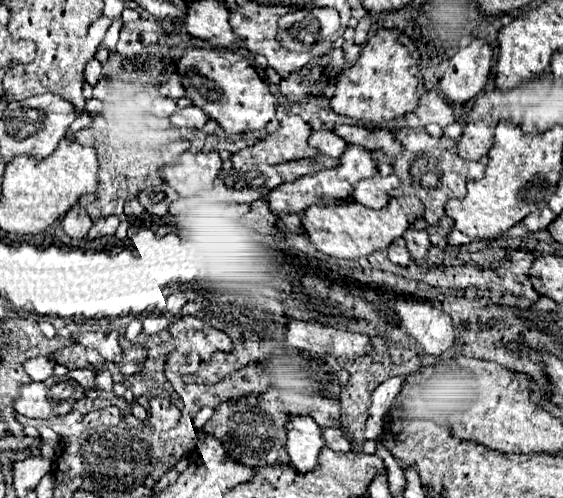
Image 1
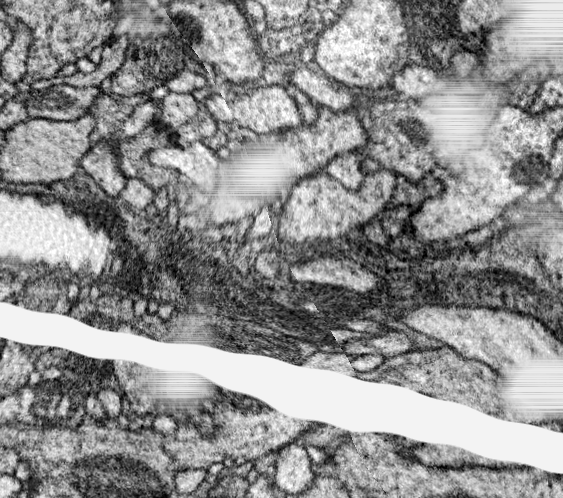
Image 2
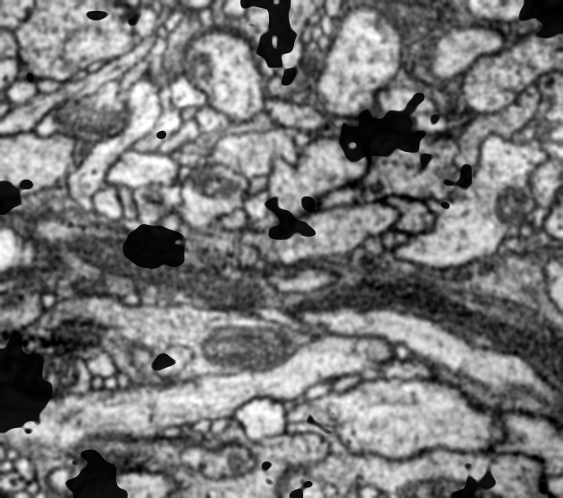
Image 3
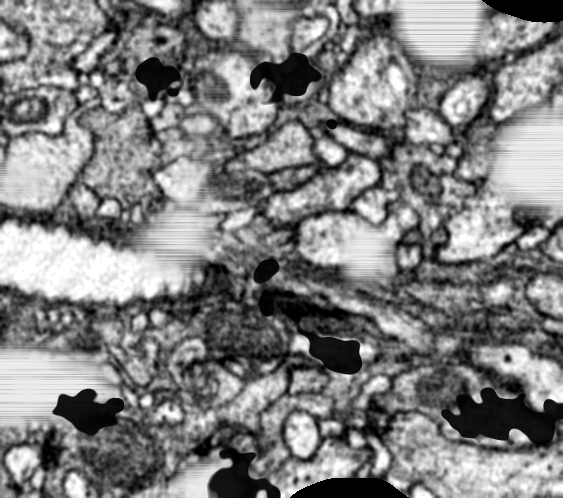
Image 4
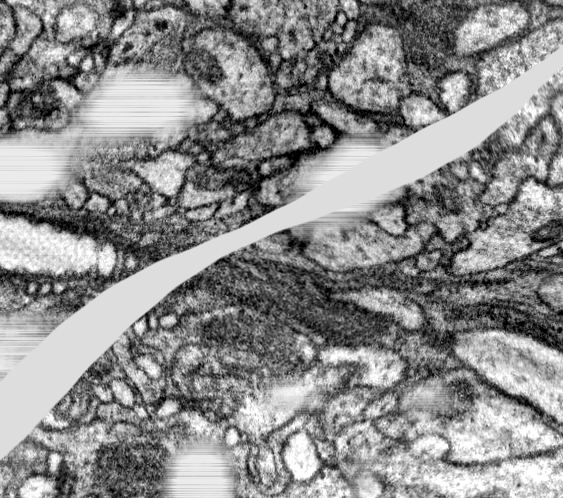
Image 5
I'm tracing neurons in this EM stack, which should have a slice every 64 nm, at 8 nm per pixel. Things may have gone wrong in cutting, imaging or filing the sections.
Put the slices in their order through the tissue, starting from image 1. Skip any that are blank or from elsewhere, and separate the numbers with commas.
1, 4, 5, 2, 3

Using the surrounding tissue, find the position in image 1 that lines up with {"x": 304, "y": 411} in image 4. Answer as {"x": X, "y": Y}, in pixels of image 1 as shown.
{"x": 301, "y": 409}

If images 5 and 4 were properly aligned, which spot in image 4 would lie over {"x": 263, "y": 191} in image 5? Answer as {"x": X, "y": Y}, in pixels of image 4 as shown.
{"x": 269, "y": 204}

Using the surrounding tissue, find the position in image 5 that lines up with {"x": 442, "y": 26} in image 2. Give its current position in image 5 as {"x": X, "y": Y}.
{"x": 435, "y": 54}

